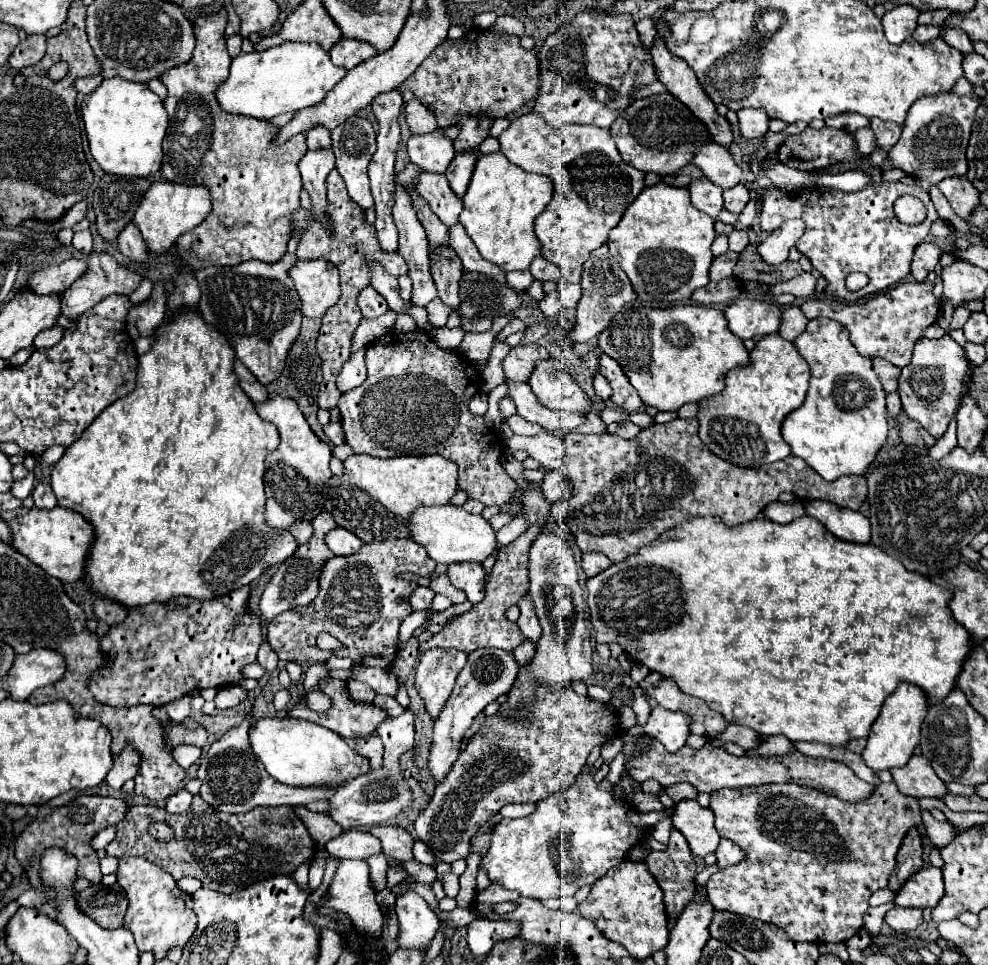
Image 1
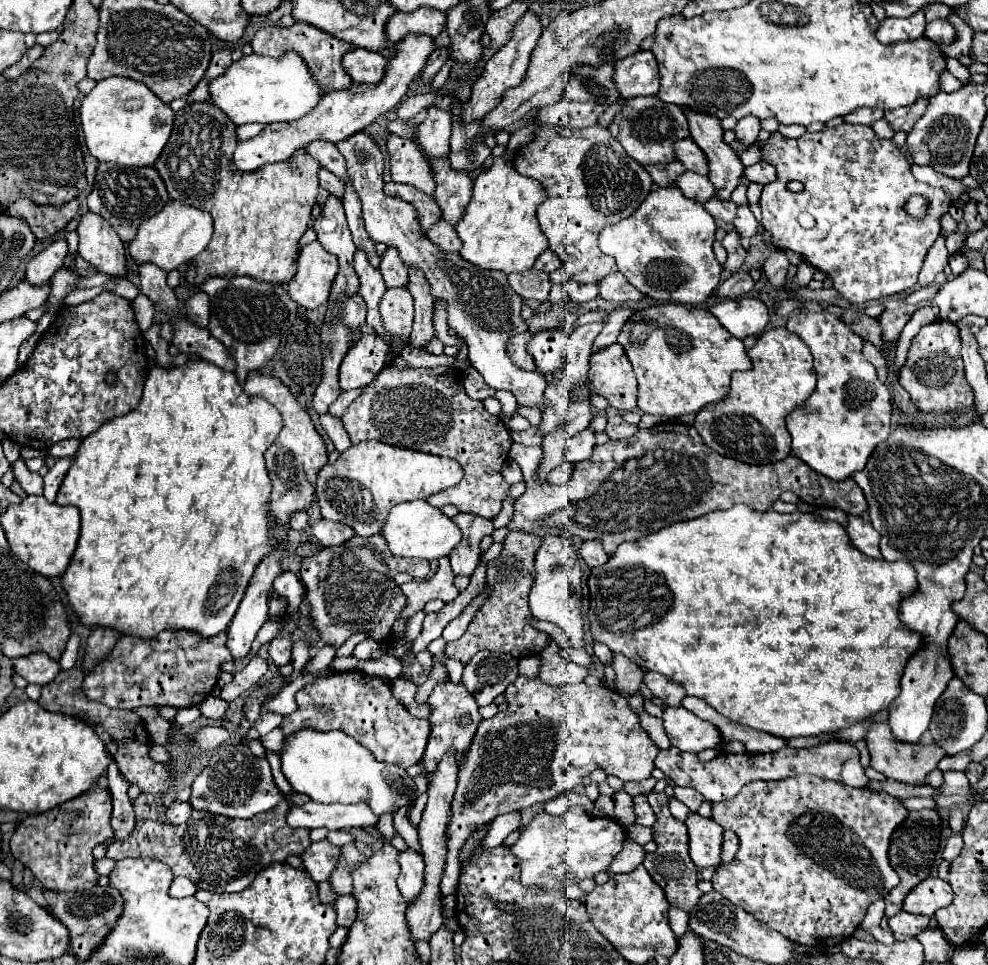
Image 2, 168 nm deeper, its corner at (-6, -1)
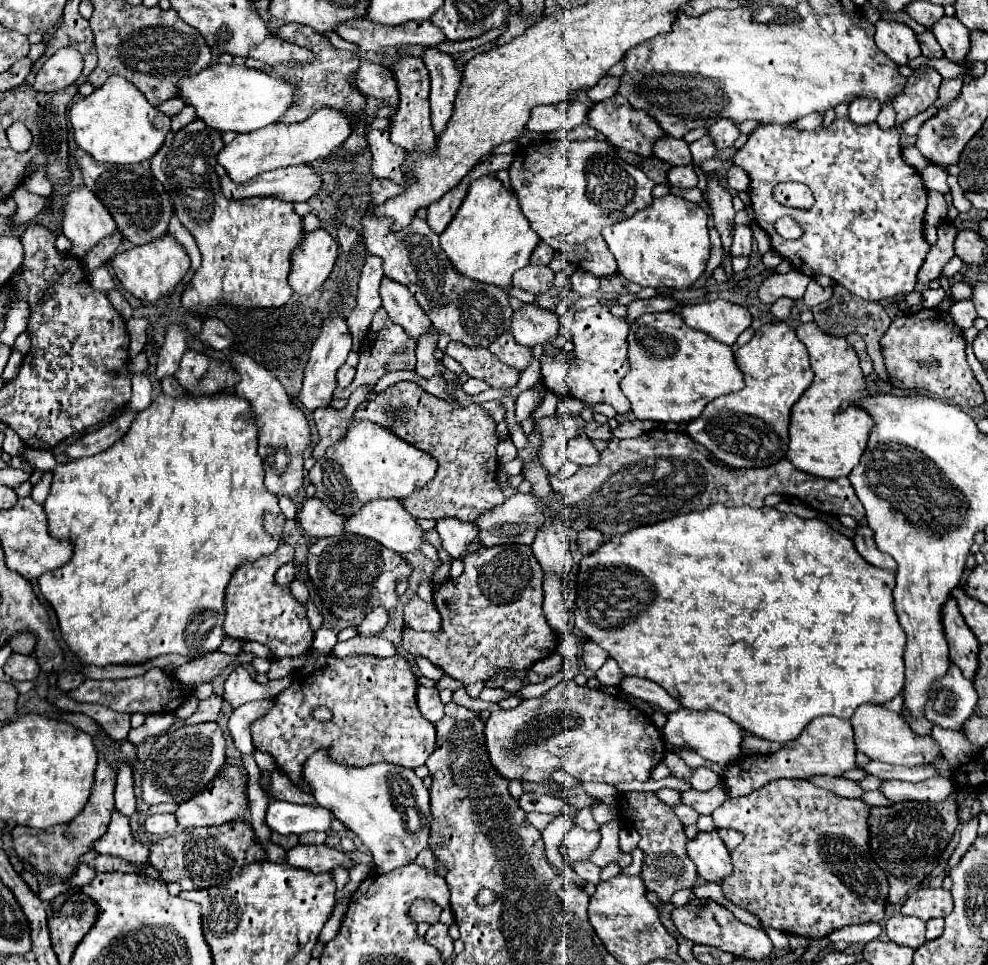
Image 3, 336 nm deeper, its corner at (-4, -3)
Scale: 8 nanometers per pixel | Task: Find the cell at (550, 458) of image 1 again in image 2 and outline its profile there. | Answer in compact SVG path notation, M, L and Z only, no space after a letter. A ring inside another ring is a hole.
M590 428L578 432L576 436L572 436L568 440L568 448L566 448L566 460L568 462L578 462L578 460L586 460L592 454L592 446L594 446L594 432Z

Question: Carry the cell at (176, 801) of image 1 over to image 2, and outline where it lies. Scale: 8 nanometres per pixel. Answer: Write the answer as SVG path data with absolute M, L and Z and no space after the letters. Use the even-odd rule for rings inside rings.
M172 802L172 806L166 810L166 816L168 816L168 822L170 824L182 824L186 822L186 818L192 814L192 808L190 808L190 802Z

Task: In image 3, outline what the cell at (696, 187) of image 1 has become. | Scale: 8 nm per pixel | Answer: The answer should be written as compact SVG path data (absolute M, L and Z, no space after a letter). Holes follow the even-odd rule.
M672 166L668 170L668 182L678 188L694 188L698 184L698 176L692 166Z

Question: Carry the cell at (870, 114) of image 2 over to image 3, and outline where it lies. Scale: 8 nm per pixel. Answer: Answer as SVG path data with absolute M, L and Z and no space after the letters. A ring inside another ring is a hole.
M856 98L856 102L850 102L848 114L856 124L874 122L880 114L880 102L872 102L872 98Z

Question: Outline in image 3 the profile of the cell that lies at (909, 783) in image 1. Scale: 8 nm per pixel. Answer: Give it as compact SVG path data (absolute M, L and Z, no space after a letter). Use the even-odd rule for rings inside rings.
M866 702L864 706L856 708L856 714L850 718L850 722L854 726L854 740L858 752L866 754L872 760L898 766L918 766L918 764L930 764L940 752L940 746L932 736L914 734L906 724L906 720L902 718L902 714L892 712L884 706Z

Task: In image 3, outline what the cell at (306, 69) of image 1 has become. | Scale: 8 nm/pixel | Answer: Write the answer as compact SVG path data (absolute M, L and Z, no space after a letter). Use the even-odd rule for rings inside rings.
M210 64L202 72L180 78L180 82L178 82L178 96L182 98L184 104L188 104L196 110L198 120L202 120L204 124L208 124L214 130L220 130L220 132L230 130L236 134L254 132L258 128L274 124L292 104L294 90L296 90L296 86L292 82L286 82L282 78L272 78L260 70L250 70L246 66L232 66L232 64Z

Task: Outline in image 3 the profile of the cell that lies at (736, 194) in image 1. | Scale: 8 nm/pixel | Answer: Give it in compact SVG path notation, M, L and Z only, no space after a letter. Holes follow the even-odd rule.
M736 226L730 252L732 252L732 256L750 256L750 252L752 252L752 230L748 226Z

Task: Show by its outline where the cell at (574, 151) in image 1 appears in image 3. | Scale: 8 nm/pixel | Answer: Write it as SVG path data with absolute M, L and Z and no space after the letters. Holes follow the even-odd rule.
M550 140L522 146L516 150L508 172L512 192L542 242L598 278L616 272L616 260L602 240L602 228L652 204L654 182L642 170L618 158L608 142L600 140Z

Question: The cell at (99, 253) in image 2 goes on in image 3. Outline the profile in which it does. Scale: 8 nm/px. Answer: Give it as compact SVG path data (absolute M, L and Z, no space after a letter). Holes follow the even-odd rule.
M86 186L72 190L64 198L62 232L72 240L72 254L86 256L86 252L102 238L116 230L116 222L100 198Z

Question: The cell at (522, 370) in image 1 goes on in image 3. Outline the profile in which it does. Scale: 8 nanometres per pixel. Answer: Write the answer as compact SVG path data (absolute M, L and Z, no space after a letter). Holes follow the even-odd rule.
M504 332L502 336L498 336L498 340L494 340L488 346L488 350L494 352L502 362L506 362L508 366L512 366L512 368L516 368L520 372L530 364L530 358L532 358L532 350L520 346L512 338L512 332Z

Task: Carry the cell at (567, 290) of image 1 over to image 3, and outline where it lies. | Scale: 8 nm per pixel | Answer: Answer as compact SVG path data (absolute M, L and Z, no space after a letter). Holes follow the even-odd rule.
M576 270L572 274L572 288L580 294L580 296L590 296L594 292L598 292L598 278L594 274L588 274L586 270Z

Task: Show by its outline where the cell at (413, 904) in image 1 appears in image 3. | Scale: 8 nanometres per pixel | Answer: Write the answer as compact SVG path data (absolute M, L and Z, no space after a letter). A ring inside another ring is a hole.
M318 750L304 764L304 778L312 786L312 796L316 802L328 810L334 810L336 820L354 832L372 852L378 868L406 866L428 846L432 822L430 792L414 770L394 764L352 768L332 762L326 750Z

